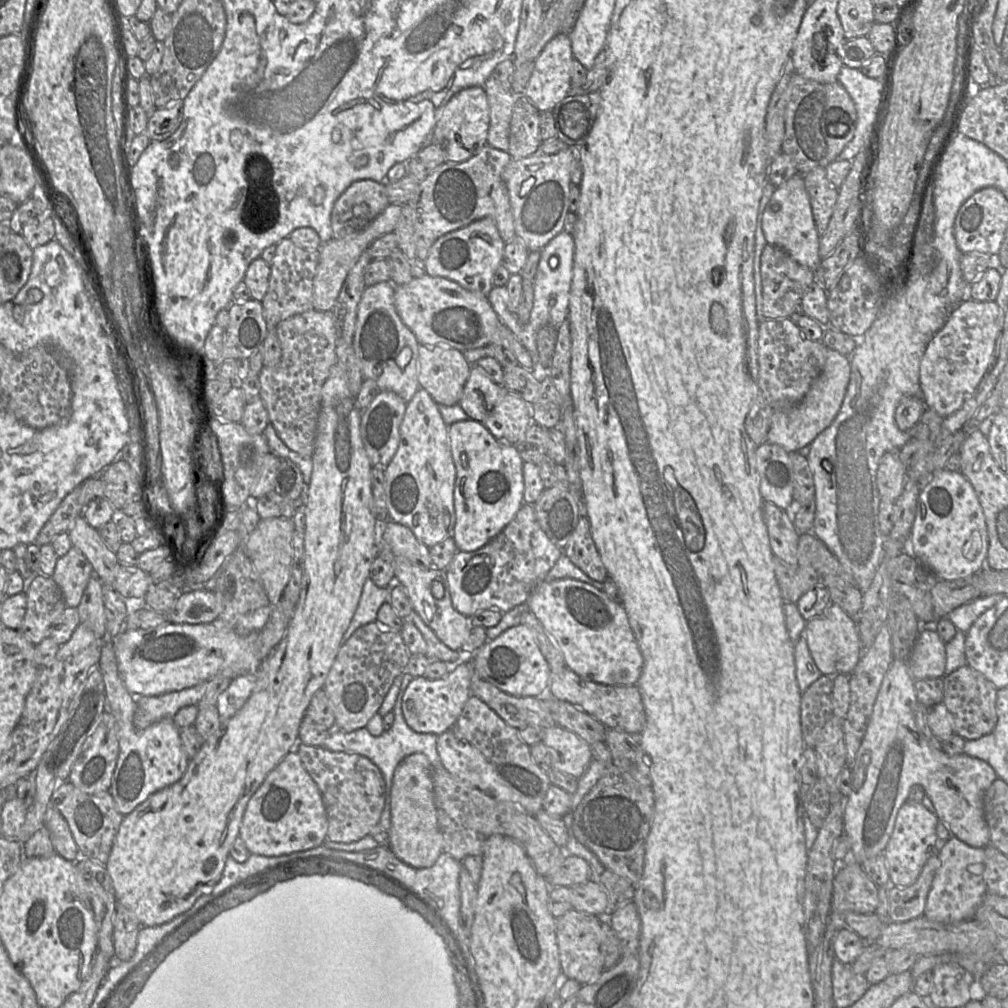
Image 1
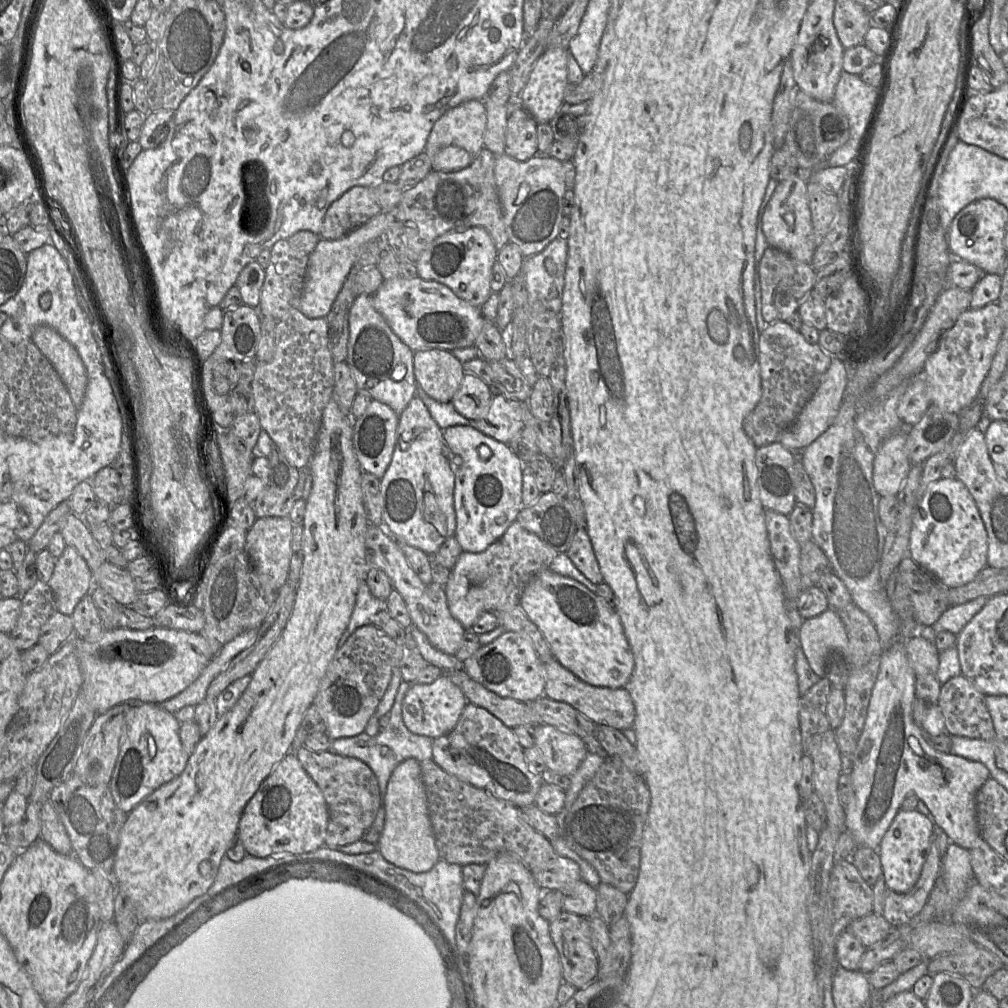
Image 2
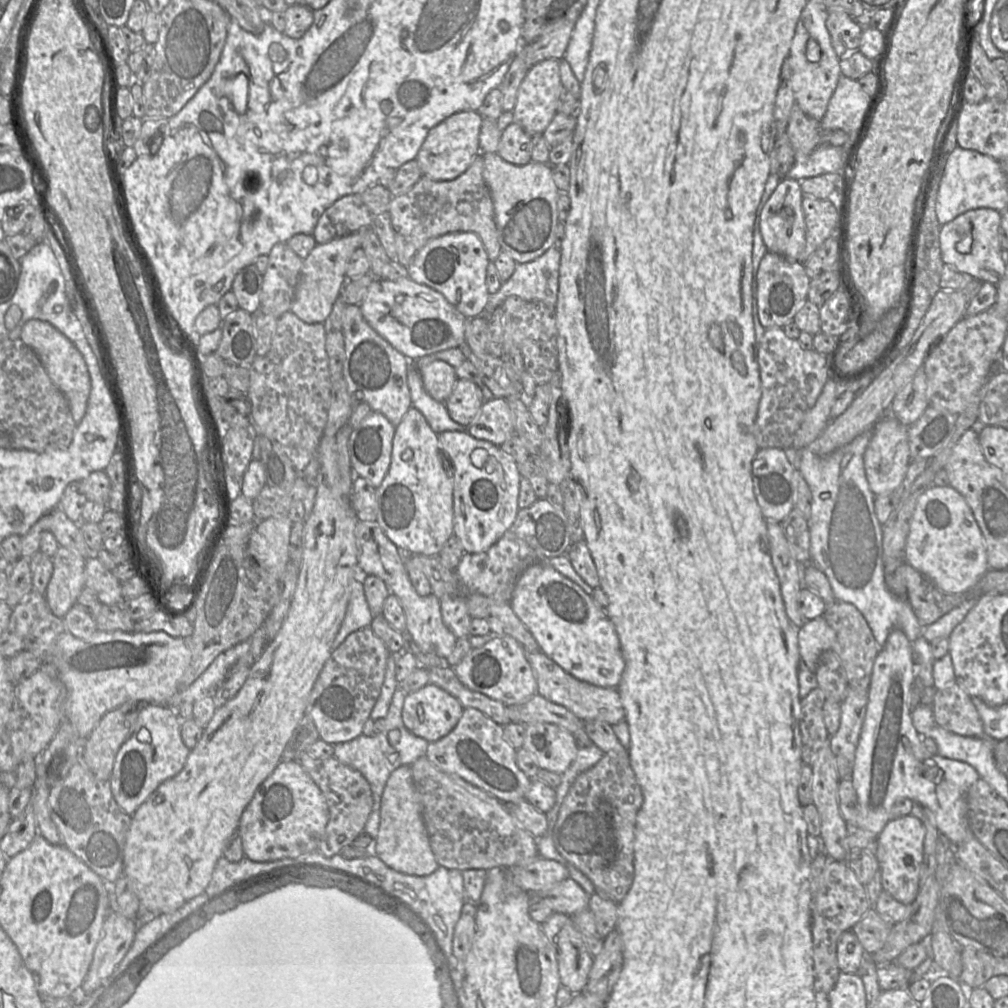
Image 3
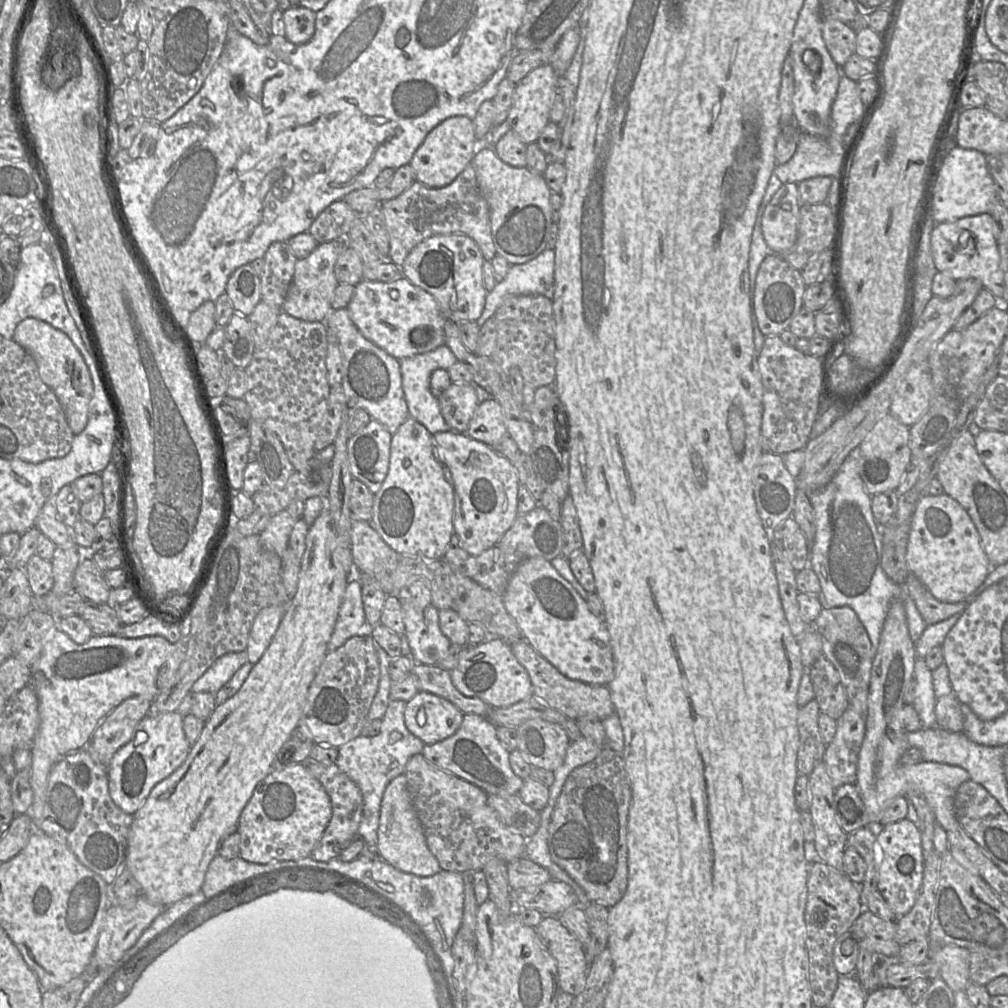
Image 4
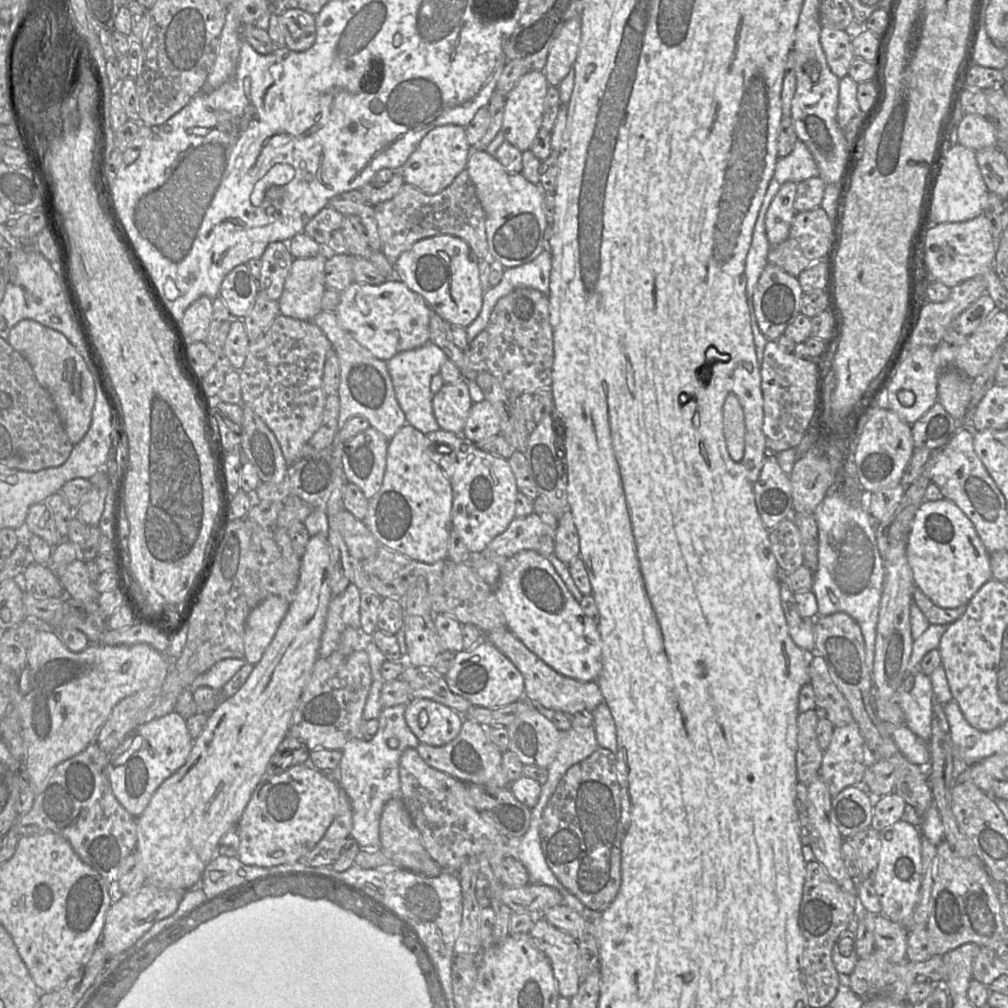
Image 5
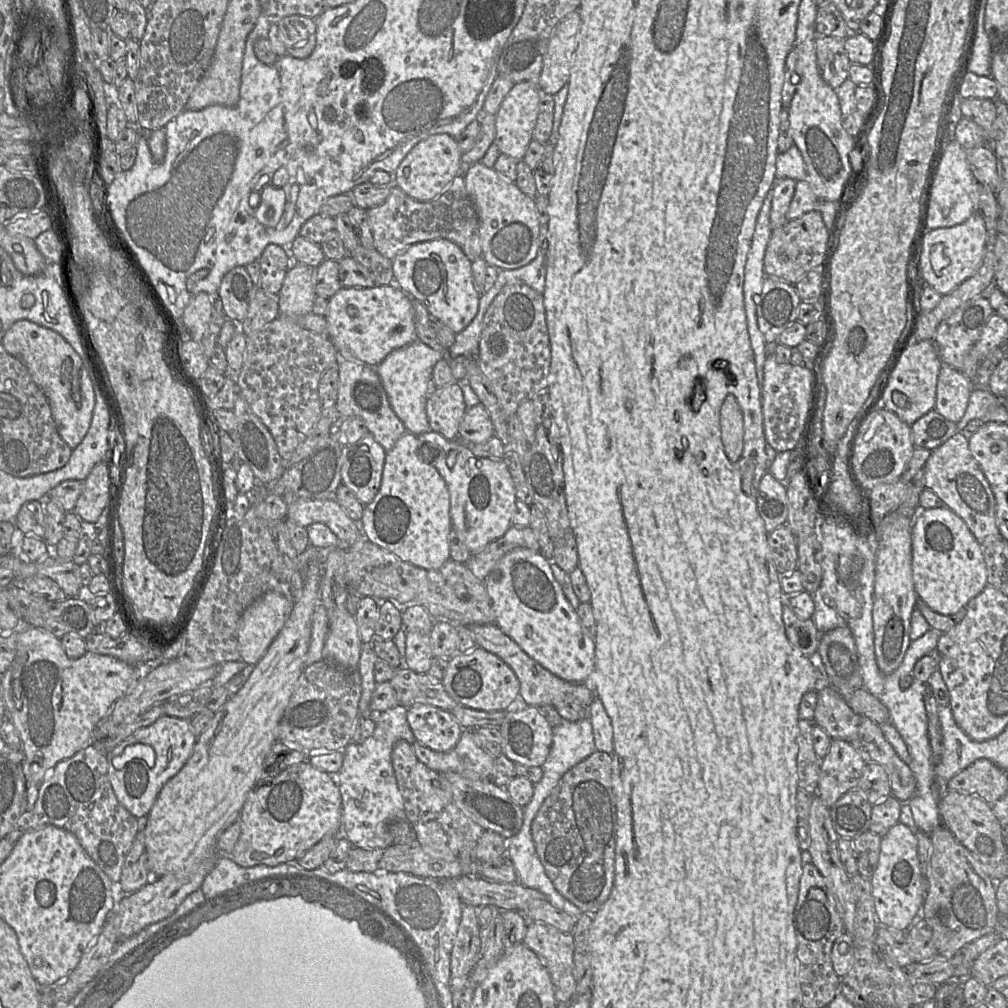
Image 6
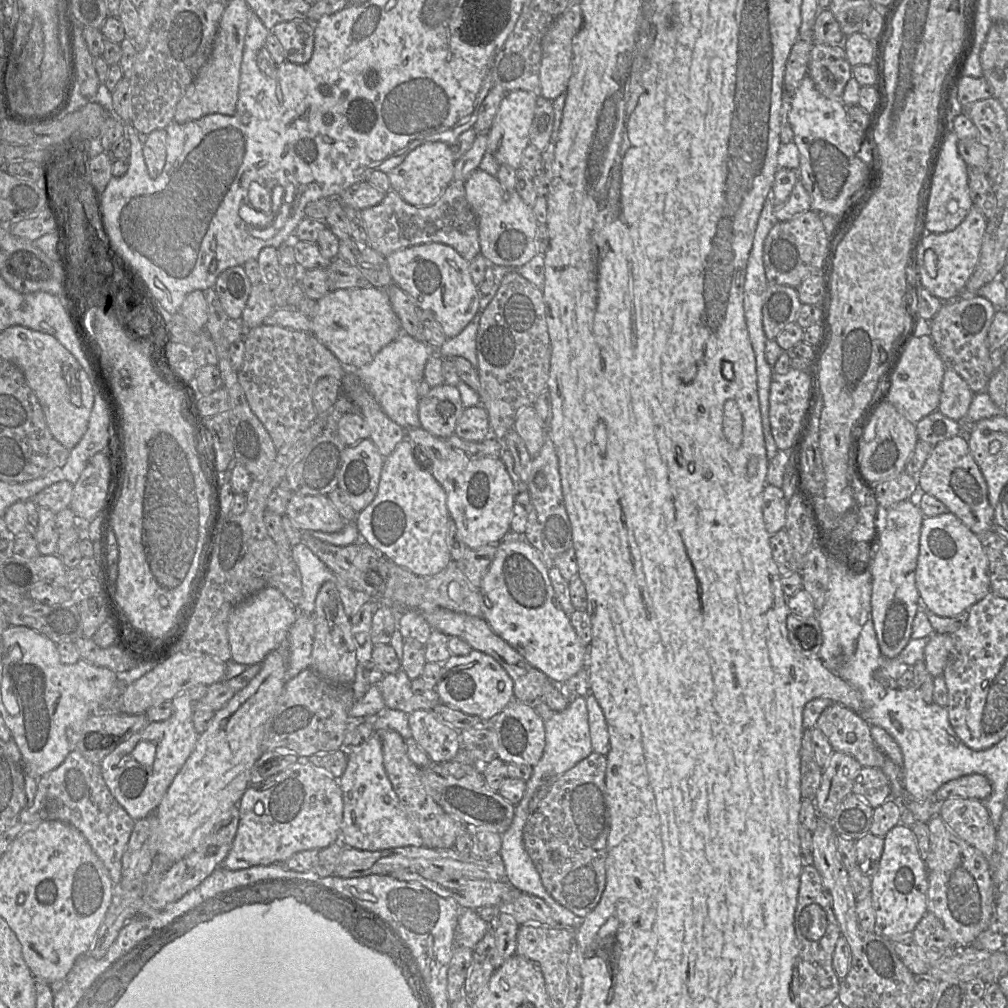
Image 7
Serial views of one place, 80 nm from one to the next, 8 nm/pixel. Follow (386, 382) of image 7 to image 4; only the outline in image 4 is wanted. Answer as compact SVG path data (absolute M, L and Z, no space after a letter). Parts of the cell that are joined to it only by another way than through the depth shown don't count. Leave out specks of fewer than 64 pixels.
M441 345L436 349L417 354L411 357L400 359L400 369L402 376L402 388L407 403L409 416L421 423L432 435L438 432L450 431L450 426L445 422L438 402L430 389L431 374L436 369L448 369L457 362L457 358L446 345Z

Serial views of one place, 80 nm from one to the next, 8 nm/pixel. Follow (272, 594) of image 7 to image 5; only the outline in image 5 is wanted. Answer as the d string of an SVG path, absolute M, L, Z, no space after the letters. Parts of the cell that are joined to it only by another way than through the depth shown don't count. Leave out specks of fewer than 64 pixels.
M269 595L250 612L244 629L246 663L256 665L261 660L289 606L282 597Z

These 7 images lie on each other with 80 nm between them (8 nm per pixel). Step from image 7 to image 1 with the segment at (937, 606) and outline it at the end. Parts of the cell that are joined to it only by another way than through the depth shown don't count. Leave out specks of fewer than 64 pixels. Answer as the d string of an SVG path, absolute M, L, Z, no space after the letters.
M960 471L934 472L921 487L908 550L941 580L953 581L977 574L986 566L988 533L977 495Z

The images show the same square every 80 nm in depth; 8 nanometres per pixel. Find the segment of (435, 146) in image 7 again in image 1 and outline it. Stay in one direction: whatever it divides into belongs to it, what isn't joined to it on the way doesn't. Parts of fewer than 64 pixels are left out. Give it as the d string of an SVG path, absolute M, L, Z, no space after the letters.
M483 86L462 89L445 105L440 119L430 135L431 143L445 149L447 161L464 162L487 145L490 111Z

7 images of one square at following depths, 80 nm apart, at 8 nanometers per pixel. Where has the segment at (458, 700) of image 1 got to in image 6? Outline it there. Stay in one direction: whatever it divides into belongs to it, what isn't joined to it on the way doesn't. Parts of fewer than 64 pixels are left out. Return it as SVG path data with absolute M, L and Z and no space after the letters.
M427 704L408 708L407 721L416 740L436 752L452 750L463 729L450 711Z

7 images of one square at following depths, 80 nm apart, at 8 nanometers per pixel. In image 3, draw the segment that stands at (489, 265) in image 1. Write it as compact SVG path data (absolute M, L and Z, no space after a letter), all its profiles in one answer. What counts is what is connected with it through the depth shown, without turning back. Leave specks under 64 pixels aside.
M452 232L430 240L408 265L409 279L441 293L466 319L485 316L489 300L486 273L488 254L474 232Z

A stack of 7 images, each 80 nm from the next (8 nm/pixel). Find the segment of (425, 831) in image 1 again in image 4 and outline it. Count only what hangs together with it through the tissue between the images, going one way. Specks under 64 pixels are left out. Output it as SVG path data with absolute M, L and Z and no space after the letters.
M405 774L398 775L390 781L384 791L376 852L378 858L394 868L420 877L433 876L442 870L438 860L428 848L423 826L412 803Z

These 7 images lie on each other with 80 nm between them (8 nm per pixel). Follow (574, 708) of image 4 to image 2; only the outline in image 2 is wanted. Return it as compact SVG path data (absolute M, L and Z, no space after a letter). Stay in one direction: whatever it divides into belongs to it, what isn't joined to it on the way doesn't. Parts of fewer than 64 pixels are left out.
M556 659L545 663L546 685L544 695L550 699L570 704L597 725L619 730L632 728L636 716L635 705L629 691L623 688L598 687L578 678Z

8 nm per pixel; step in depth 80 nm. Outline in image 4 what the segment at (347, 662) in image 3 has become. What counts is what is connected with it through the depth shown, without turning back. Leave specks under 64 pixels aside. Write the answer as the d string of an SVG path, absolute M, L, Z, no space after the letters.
M372 635L353 636L349 638L342 646L327 653L317 675L309 687L307 703L296 731L306 739L311 739L315 744L336 748L358 737L377 693L379 680L379 657Z

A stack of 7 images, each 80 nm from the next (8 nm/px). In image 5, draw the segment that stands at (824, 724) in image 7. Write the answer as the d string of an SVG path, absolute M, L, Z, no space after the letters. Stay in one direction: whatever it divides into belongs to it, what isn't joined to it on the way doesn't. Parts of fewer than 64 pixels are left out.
M812 655L809 676L815 694L815 711L819 719L827 719L835 727L852 723L854 718L848 703L832 681L826 662L820 655Z

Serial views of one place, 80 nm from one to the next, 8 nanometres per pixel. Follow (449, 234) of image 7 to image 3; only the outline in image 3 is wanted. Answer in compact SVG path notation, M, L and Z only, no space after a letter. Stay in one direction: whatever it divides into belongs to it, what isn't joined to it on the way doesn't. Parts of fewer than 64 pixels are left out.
M480 152L469 168L449 181L422 176L406 193L393 197L388 212L395 230L397 262L408 267L416 253L430 240L452 232L474 232L481 239L490 261L501 253L494 220L490 190L483 177L484 160Z

